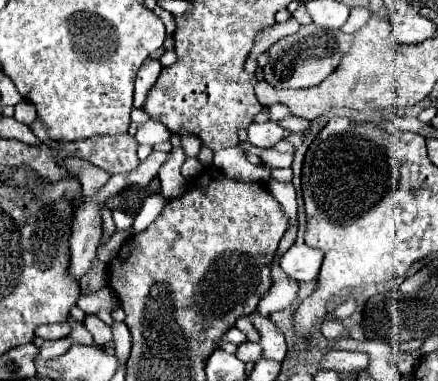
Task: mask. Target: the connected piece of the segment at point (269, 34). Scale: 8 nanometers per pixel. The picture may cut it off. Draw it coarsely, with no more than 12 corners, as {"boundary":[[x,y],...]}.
{"boundary":[[295,18],[261,30],[255,38],[251,56],[263,54],[279,38],[295,34]]}

